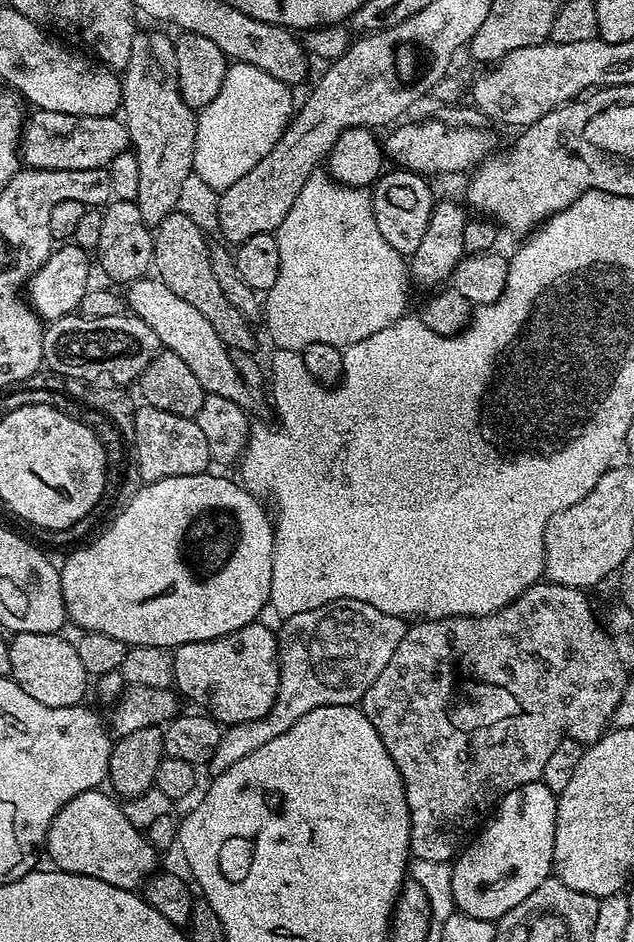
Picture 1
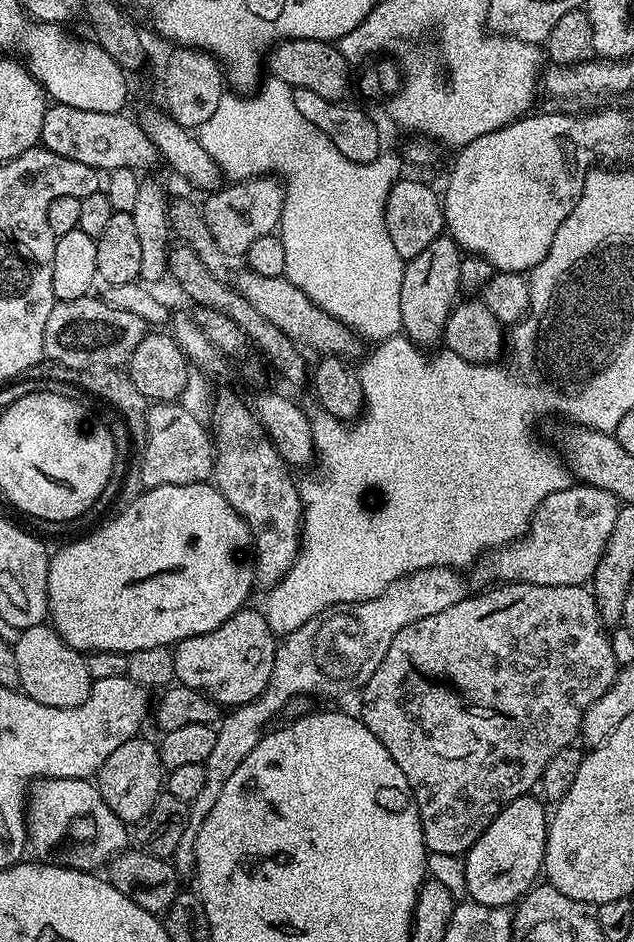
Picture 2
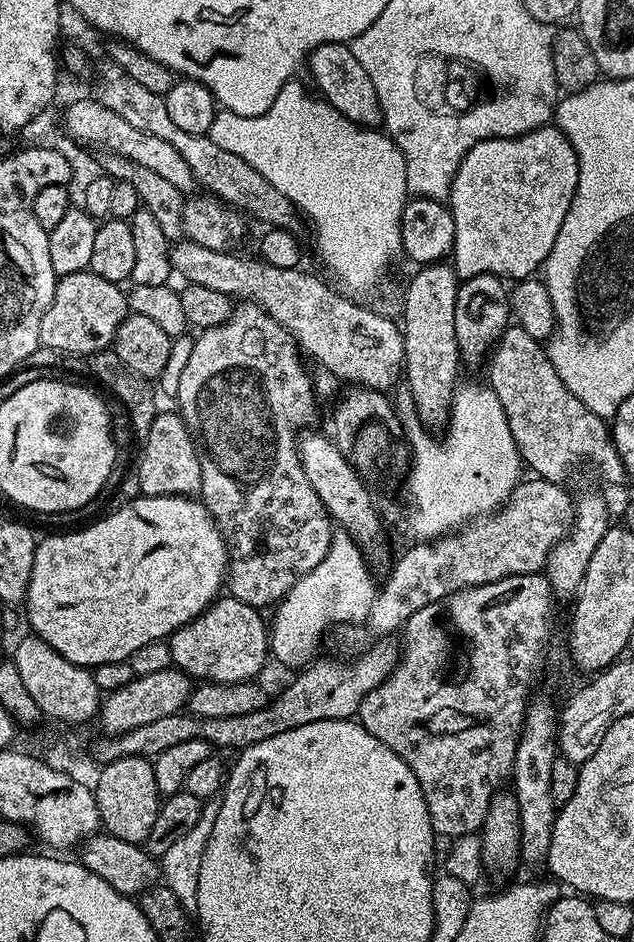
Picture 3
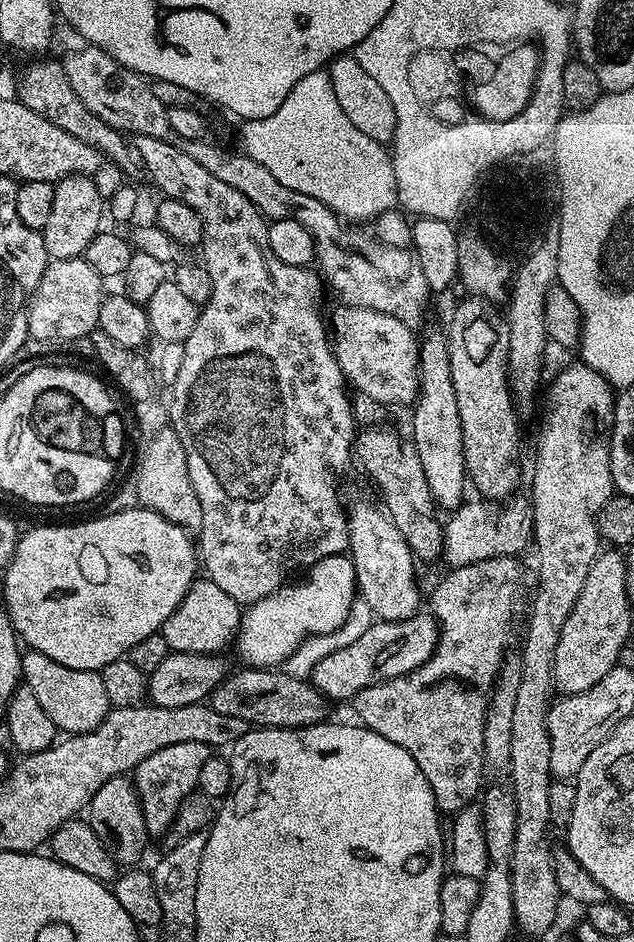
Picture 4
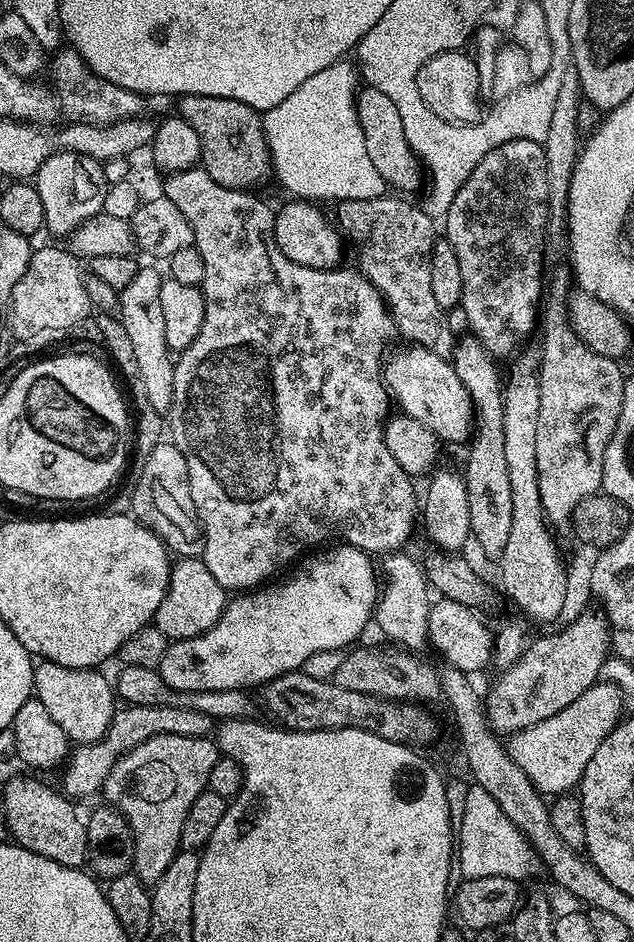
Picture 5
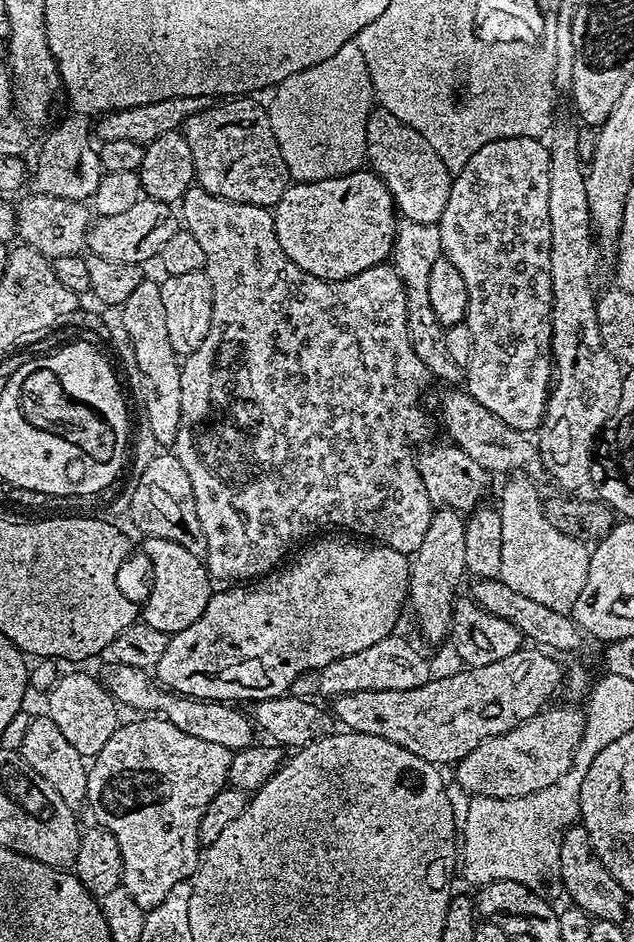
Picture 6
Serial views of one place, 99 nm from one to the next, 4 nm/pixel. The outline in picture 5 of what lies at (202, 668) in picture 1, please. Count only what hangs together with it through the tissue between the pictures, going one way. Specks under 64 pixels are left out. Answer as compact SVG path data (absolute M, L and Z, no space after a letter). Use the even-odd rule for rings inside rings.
M180 558L172 564L172 573L168 575L168 589L162 598L162 606L158 606L158 610L156 611L154 626L158 630L162 630L162 634L170 642L194 638L198 634L210 630L220 621L220 616L224 612L225 603L226 589L218 586L214 574L210 574L210 570L206 570L203 559Z

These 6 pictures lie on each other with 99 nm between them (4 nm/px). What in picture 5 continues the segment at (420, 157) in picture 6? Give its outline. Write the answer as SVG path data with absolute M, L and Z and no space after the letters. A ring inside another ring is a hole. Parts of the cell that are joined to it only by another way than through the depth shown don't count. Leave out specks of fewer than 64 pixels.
M361 87L356 94L356 113L362 126L362 138L366 138L366 154L370 154L370 162L374 162L374 170L382 174L385 185L392 184L404 194L412 194L422 184L422 165L415 152L406 142L402 130L402 118L398 118L398 110L394 110L394 101L382 90Z

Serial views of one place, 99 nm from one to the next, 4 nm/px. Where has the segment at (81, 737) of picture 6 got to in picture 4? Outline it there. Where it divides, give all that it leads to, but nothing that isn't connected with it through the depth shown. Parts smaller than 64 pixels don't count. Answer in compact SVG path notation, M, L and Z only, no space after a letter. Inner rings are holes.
M31 650L21 655L20 670L23 683L34 690L34 698L38 698L42 710L50 714L50 722L54 722L61 733L89 732L108 717L110 705L106 698L106 685L98 672L70 670L70 666L62 666L62 662L54 662L54 658L46 658L46 654Z

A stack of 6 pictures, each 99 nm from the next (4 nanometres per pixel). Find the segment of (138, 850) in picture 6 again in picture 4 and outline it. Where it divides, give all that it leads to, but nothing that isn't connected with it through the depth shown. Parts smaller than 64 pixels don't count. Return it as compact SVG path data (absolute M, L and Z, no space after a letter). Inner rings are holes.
M178 742L178 746L166 746L166 750L158 750L158 754L150 754L146 762L136 767L134 783L136 792L140 796L149 837L160 838L168 831L185 796L189 792L197 791L198 774L209 755L210 749L202 742Z

